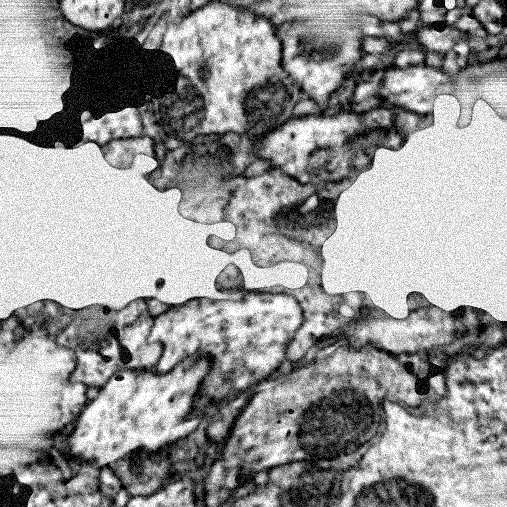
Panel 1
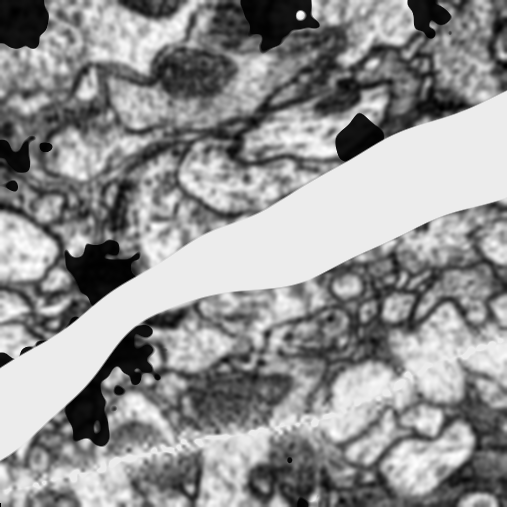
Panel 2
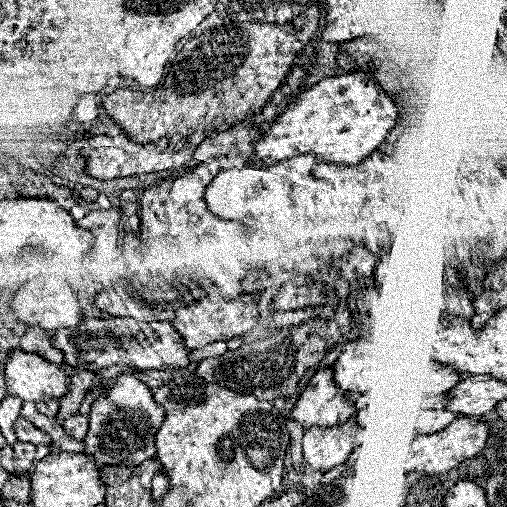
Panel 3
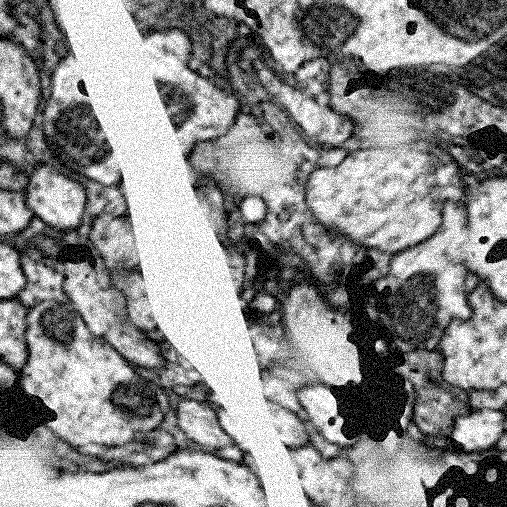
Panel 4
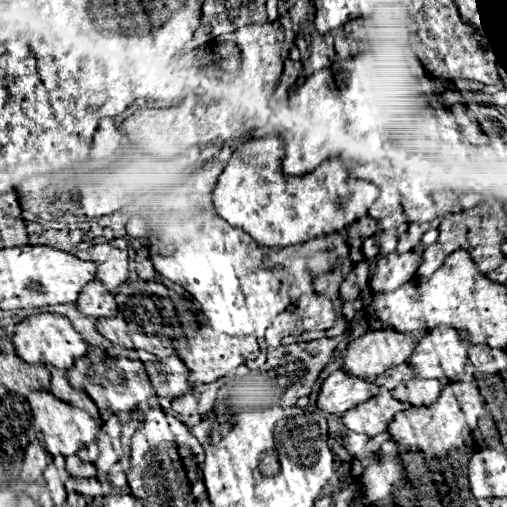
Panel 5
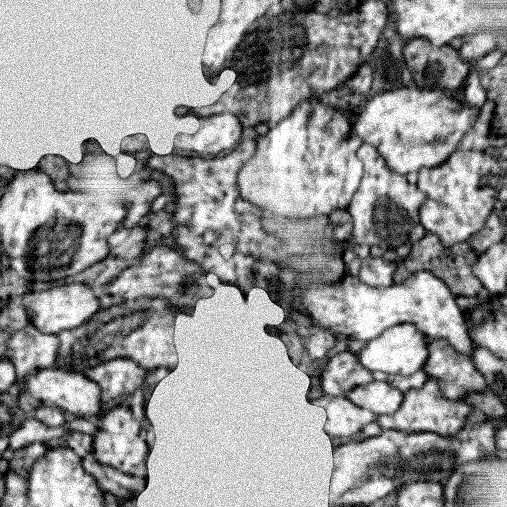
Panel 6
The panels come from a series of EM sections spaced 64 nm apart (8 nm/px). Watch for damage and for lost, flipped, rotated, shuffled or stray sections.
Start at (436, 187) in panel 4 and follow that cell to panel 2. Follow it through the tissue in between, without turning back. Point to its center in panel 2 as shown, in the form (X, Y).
(234, 187)

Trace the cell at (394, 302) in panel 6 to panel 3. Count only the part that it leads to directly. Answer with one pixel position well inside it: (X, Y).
(496, 351)

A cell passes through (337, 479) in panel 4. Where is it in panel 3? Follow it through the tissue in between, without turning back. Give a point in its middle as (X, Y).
(435, 453)

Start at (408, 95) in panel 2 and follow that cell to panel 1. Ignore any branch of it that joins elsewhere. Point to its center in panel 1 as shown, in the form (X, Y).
(138, 474)

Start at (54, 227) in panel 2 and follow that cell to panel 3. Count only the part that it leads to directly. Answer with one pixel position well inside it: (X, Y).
(104, 227)

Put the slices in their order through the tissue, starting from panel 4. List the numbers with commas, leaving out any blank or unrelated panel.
4, 6, 1, 3, 5, 2

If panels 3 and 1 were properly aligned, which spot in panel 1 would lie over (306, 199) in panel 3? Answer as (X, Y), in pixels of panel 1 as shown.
(206, 311)

